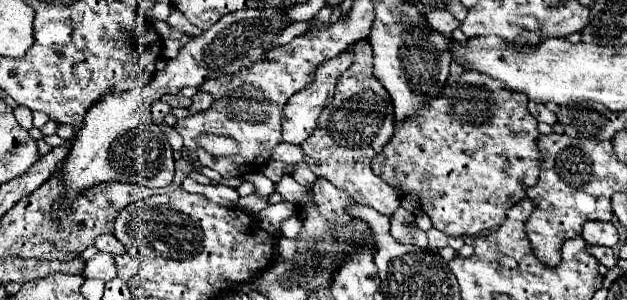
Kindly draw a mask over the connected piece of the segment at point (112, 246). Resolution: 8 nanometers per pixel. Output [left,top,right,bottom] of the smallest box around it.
[94,233,126,255]

